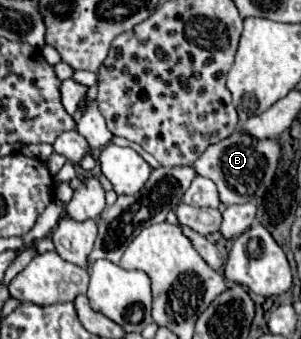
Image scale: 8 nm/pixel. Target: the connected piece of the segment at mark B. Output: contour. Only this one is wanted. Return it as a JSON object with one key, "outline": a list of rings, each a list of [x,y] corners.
{"outline":[[[242,131],[232,133],[228,139],[210,145],[204,155],[194,163],[194,169],[198,175],[208,177],[216,183],[220,201],[224,205],[238,205],[238,203],[250,203],[260,199],[266,189],[270,187],[280,157],[280,143],[274,139],[258,141]]]}

